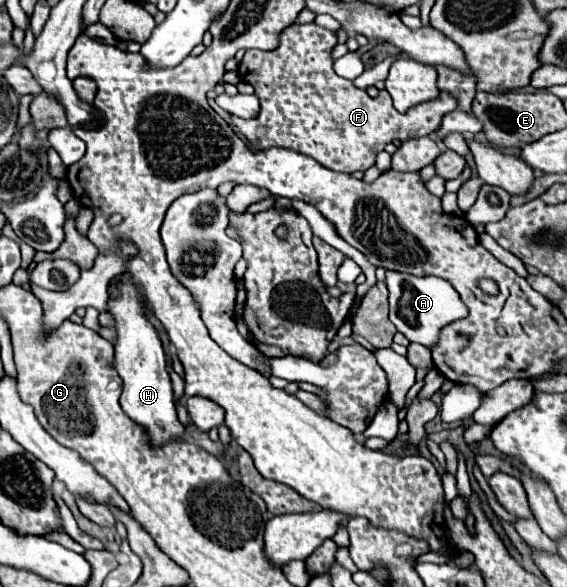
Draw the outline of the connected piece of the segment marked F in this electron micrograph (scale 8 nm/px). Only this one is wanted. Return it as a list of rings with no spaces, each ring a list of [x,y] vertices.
[[[310,23],[286,29],[286,33],[282,33],[280,47],[274,51],[246,51],[238,73],[256,89],[260,113],[250,121],[236,117],[234,125],[248,142],[258,149],[273,146],[290,148],[316,157],[320,165],[332,171],[354,173],[370,169],[376,163],[376,155],[388,141],[406,141],[434,133],[434,129],[440,127],[442,117],[458,107],[456,97],[440,91],[436,99],[410,107],[404,115],[398,113],[386,89],[372,99],[352,81],[334,73],[330,51],[336,43],[338,37],[334,31]]]

